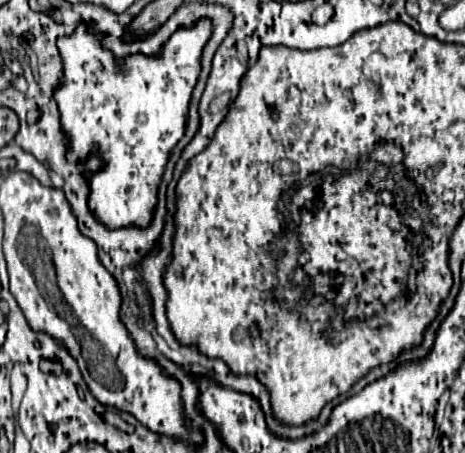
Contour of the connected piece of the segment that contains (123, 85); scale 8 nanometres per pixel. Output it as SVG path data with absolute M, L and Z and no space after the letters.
M209 18L197 20L191 28L177 28L173 36L161 46L159 54L129 54L121 60L103 46L105 34L95 32L91 22L81 22L73 34L57 38L57 48L63 62L61 84L53 90L53 98L61 112L61 130L69 140L69 160L85 162L91 154L97 154L103 160L103 166L97 172L85 174L89 186L87 208L111 230L133 226L133 224L151 224L155 206L159 202L159 182L169 162L171 150L185 134L187 112L193 88L201 74L201 54L211 38L213 24Z

